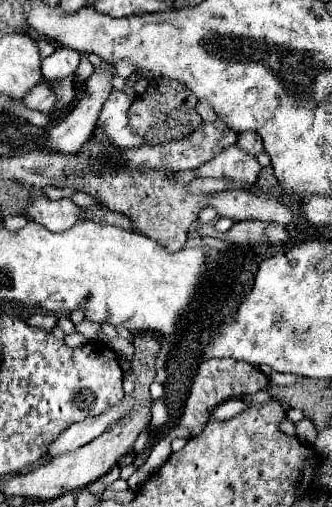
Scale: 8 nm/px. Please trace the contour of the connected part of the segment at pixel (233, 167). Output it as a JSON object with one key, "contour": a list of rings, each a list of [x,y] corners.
{"contour":[[[230,146],[194,172],[198,178],[226,178],[232,182],[240,182],[248,190],[258,180],[260,164],[254,156],[246,154],[238,146]]]}

